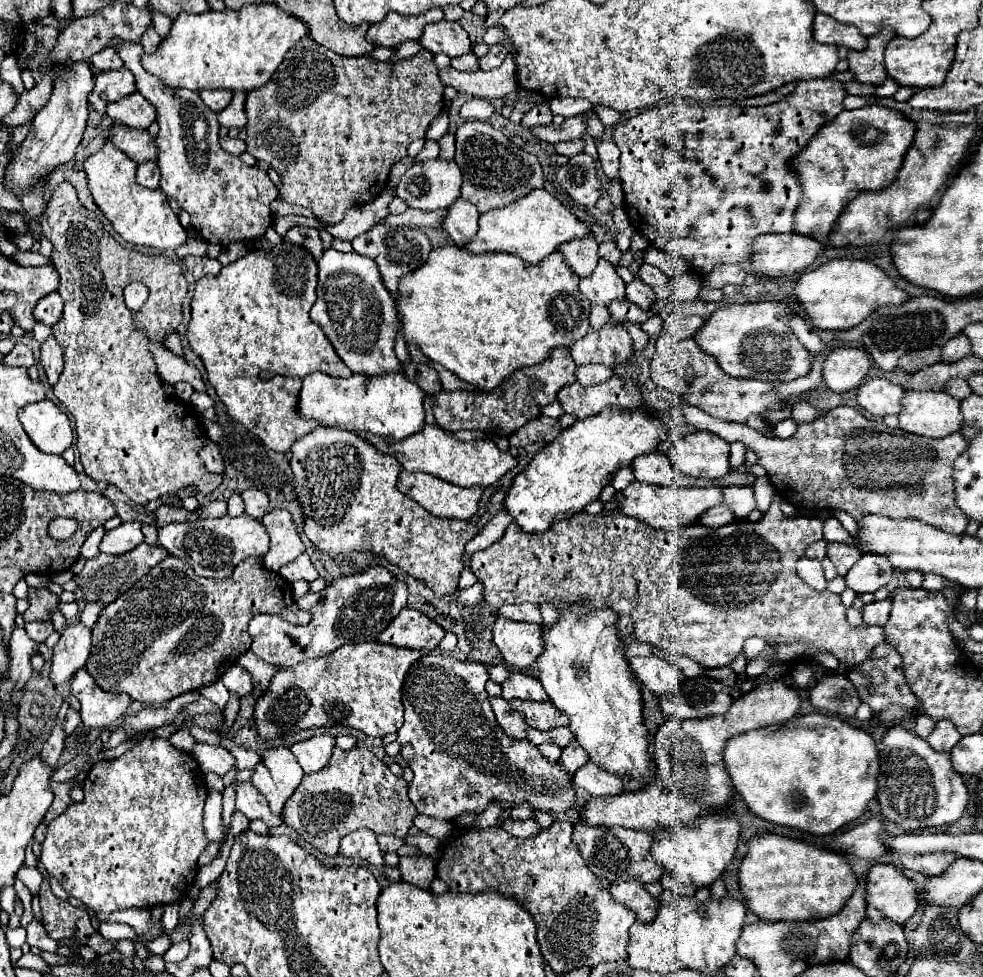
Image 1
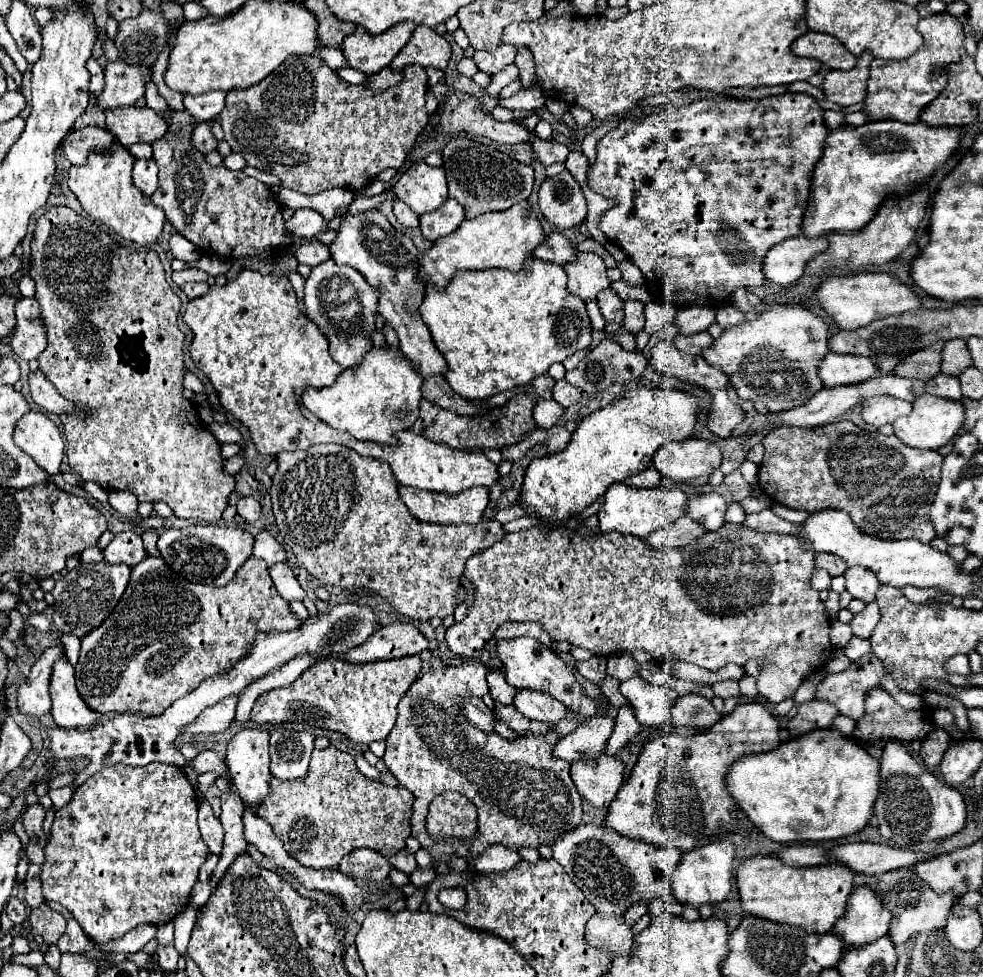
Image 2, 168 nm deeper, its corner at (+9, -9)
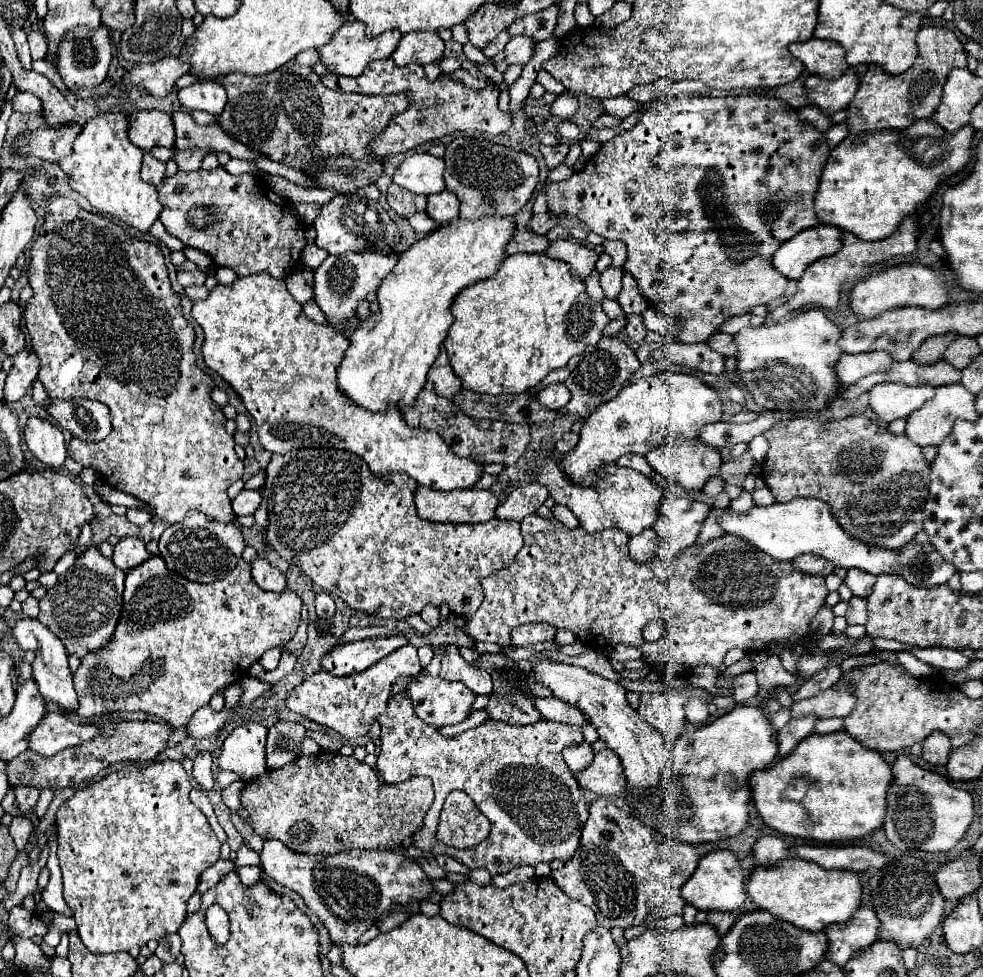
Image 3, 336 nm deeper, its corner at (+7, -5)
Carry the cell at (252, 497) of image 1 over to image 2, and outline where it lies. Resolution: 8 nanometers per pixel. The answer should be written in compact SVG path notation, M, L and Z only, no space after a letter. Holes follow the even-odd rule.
M241 497L237 501L237 513L247 521L247 523L255 523L261 517L261 505L255 497Z

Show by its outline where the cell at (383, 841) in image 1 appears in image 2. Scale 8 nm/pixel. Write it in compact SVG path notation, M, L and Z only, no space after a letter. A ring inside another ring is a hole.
M403 847L401 851L395 851L395 853L391 853L391 855L387 855L387 859L391 861L393 867L397 867L399 871L403 871L403 873L407 873L407 875L411 875L413 869L417 867L417 863L415 863L415 853L411 853L407 847Z

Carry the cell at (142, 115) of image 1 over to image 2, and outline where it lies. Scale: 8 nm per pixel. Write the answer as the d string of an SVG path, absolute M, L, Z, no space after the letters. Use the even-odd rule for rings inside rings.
M119 107L119 109L107 109L107 129L125 145L133 143L153 143L155 139L161 139L167 131L165 119L159 117L149 107Z

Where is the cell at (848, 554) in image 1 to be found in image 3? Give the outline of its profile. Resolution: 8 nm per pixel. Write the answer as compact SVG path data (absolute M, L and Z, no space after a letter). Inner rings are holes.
M799 555L793 561L793 567L797 567L799 573L805 573L805 575L821 575L821 577L827 577L835 569L833 563L825 563L825 559L817 557L817 555Z

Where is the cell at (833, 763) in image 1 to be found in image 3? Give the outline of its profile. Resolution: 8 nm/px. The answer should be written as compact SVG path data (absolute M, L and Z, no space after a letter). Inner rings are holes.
M837 731L829 735L809 735L795 747L795 751L777 761L767 771L755 771L751 779L753 799L763 821L783 835L801 839L815 839L823 843L851 841L871 835L883 825L887 809L889 783L893 783L891 767L885 763L879 751L863 747L849 733Z

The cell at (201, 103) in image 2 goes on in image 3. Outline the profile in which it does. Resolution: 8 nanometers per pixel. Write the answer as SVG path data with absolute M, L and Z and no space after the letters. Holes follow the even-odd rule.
M203 81L203 83L195 83L189 87L179 89L177 93L179 103L187 109L199 109L199 111L207 111L215 117L221 115L225 103L227 103L227 93L223 89L221 83L213 83L213 81Z

